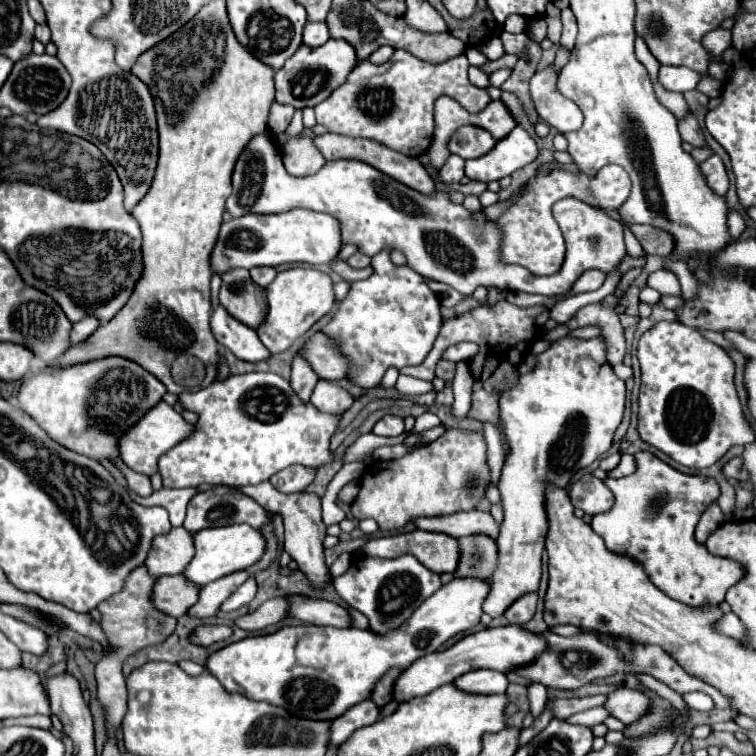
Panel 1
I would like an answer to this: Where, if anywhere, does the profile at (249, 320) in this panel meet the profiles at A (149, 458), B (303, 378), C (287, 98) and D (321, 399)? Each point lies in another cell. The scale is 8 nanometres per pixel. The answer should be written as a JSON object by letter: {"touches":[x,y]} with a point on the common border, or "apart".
{"A":"apart","B":"apart","C":"apart","D":"apart"}

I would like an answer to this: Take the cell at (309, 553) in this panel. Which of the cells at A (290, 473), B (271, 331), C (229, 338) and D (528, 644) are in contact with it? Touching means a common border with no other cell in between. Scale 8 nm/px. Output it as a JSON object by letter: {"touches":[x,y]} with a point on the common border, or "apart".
{"A":{"touches":[283,491]},"B":"apart","C":"apart","D":"apart"}

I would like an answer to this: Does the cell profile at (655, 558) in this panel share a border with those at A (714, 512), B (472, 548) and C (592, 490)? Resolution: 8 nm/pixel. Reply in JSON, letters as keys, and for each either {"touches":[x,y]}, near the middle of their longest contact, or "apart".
{"A":{"touches":[697,525]},"B":"apart","C":{"touches":[613,499]}}

